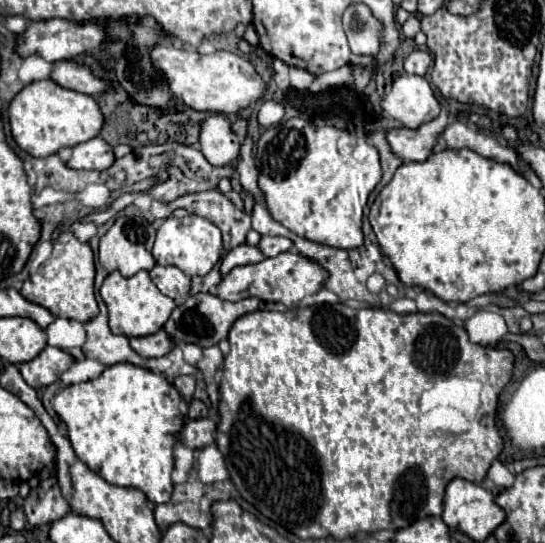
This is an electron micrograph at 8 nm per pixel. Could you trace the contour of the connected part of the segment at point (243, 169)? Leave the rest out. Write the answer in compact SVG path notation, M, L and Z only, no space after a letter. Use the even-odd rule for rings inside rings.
M245 137L243 141L243 147L241 147L241 155L235 163L235 169L239 173L239 181L243 185L245 191L249 191L257 203L263 203L265 205L265 195L261 193L259 185L257 185L257 169L255 169L255 163L253 163L253 155L251 155L251 139Z

